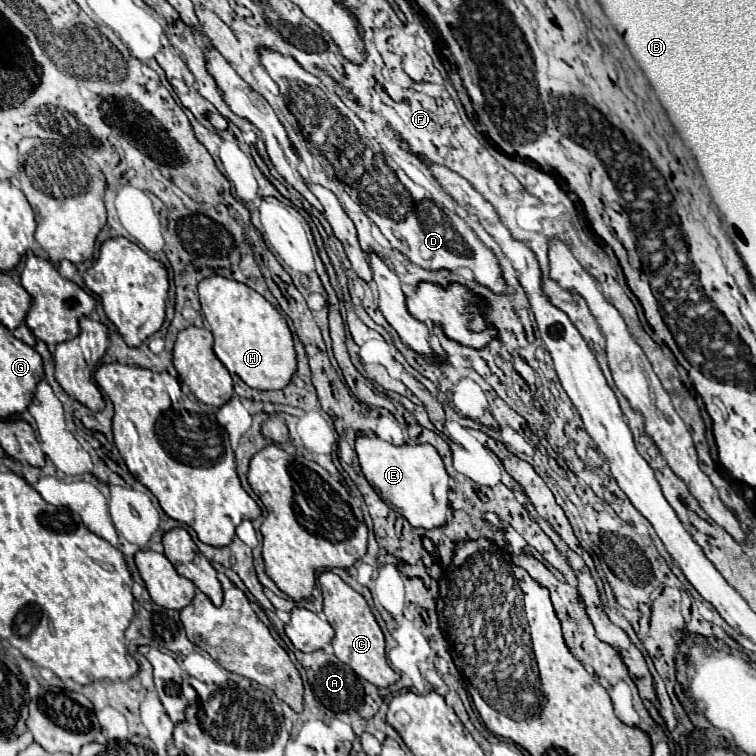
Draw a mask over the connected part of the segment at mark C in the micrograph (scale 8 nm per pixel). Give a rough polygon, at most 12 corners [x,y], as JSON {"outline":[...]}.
{"outline":[[318,577],[334,655],[376,687],[398,681],[366,599]]}

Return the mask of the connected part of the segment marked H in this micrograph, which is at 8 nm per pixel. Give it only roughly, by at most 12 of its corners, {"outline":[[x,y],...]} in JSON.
{"outline":[[222,275],[198,283],[214,353],[248,387],[294,375],[276,307]]}

